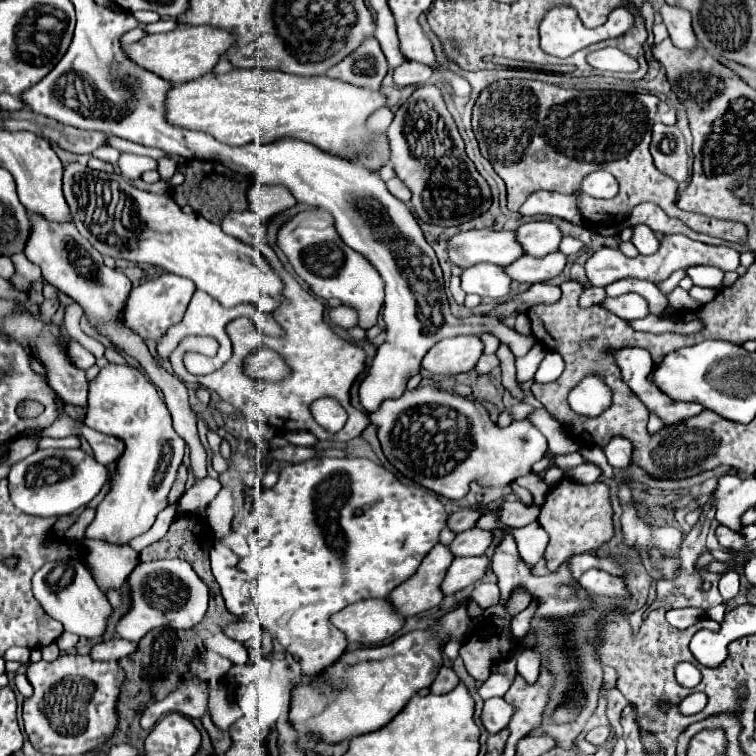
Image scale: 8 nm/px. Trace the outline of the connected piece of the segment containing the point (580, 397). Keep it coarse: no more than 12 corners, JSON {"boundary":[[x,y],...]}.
{"boundary":[[585,376],[568,403],[577,414],[595,417],[611,406],[603,376]]}

